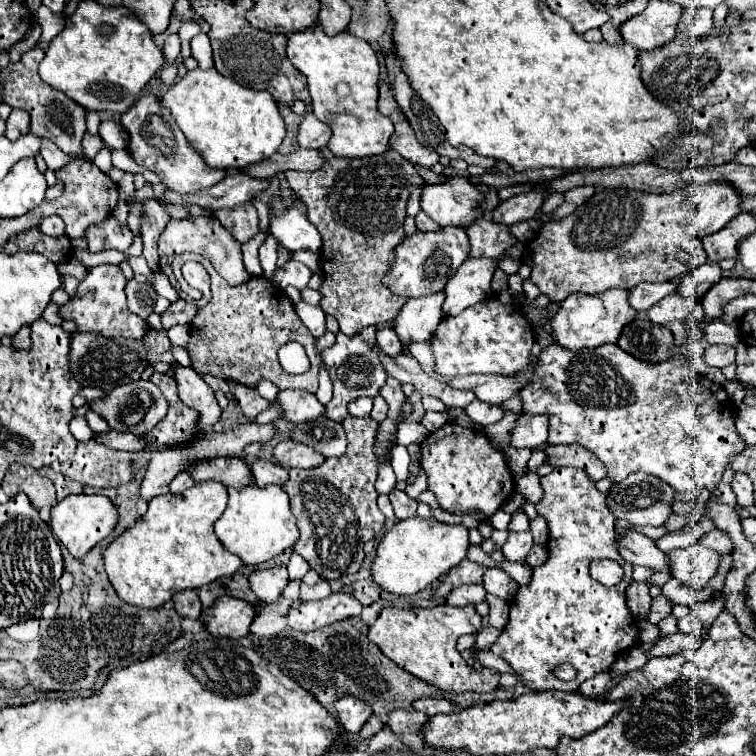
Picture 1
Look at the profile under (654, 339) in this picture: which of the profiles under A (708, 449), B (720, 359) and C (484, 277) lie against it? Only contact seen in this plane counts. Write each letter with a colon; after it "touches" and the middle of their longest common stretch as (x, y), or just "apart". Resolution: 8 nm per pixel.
A: touches (641, 359)
B: apart
C: apart

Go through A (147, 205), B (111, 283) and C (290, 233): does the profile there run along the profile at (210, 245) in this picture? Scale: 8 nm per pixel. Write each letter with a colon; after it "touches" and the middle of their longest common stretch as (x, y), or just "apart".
A: touches (158, 242)
B: apart
C: apart

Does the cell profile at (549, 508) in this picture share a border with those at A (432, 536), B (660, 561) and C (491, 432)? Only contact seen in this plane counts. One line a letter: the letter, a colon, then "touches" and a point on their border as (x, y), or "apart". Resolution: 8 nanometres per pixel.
A: apart
B: touches (618, 552)
C: apart

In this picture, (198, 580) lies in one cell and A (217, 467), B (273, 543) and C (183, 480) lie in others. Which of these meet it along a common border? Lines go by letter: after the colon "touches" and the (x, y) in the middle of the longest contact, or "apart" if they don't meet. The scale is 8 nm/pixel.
A: touches (215, 480)
B: touches (218, 537)
C: touches (182, 491)

